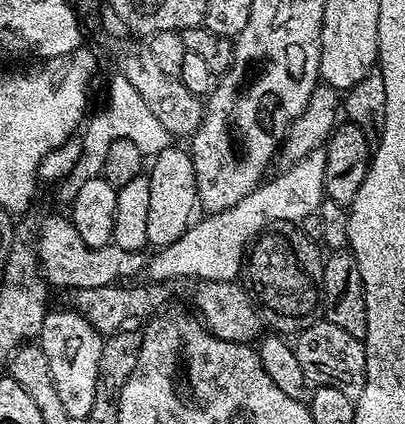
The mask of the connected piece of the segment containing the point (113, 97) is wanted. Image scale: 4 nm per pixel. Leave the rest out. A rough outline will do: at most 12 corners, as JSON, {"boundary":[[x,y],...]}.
{"boundary":[[113,75],[108,104],[87,120],[82,155],[59,184],[71,205],[86,181],[101,178],[114,141],[144,157],[173,146],[138,89]]}

